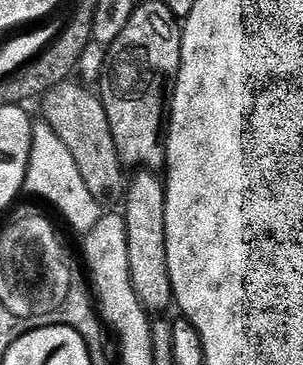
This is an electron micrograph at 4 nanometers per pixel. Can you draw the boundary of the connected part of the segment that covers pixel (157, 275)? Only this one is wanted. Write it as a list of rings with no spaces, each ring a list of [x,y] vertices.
[[[140,169],[135,172],[128,187],[128,204],[122,208],[126,221],[126,237],[130,245],[132,280],[140,302],[149,312],[164,311],[173,306],[170,265],[166,257],[166,193],[165,180],[155,170]]]

